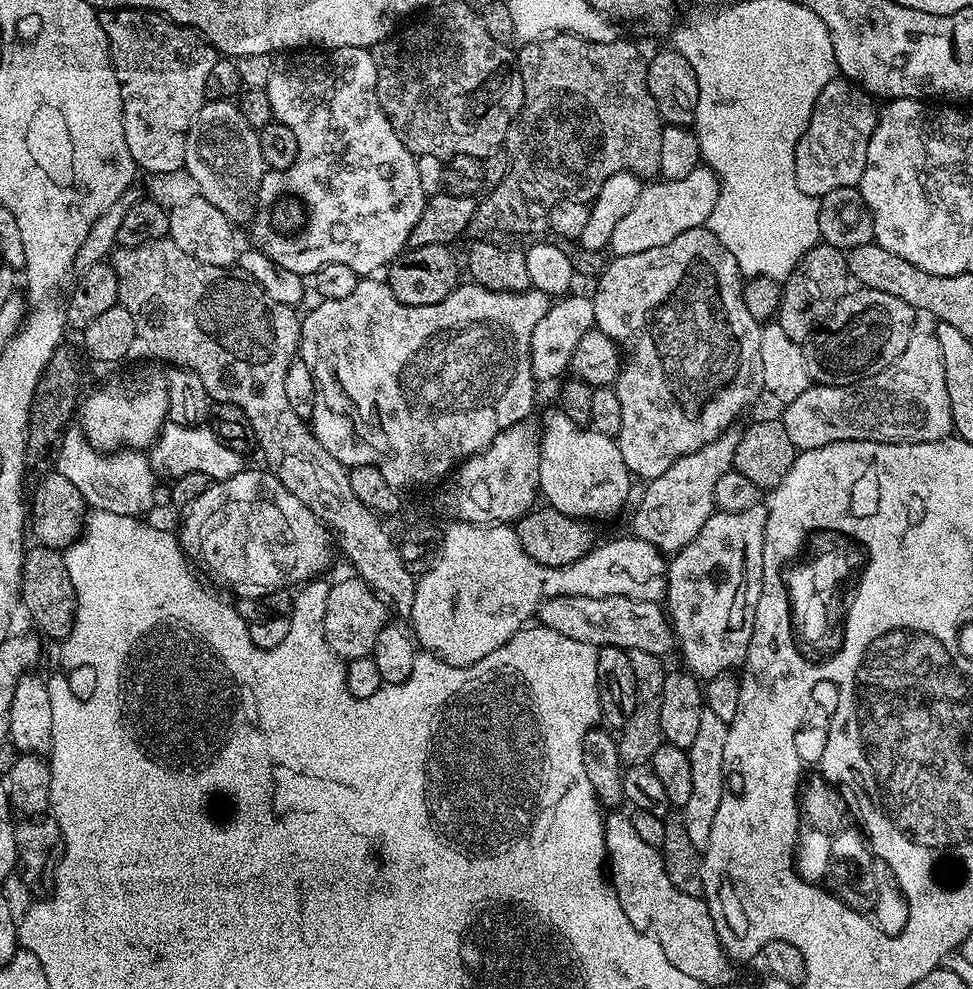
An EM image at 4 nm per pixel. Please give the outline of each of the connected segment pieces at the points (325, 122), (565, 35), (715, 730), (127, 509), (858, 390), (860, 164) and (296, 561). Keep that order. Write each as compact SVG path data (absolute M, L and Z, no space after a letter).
M369 49L296 50L285 55L284 58L285 60L281 64L279 61L273 67L266 91L270 98L273 117L279 123L290 126L290 130L294 130L294 135L298 137L298 158L294 158L294 166L290 166L286 170L265 171L260 183L260 191L256 194L254 219L250 224L250 229L252 228L251 243L260 251L265 252L279 268L294 270L294 274L305 278L311 277L312 273L318 271L322 266L334 262L338 262L341 266L350 266L350 270L354 270L362 278L371 277L373 274L379 273L376 272L379 268L380 271L387 269L388 265L408 248L410 230L414 230L414 222L418 222L418 218L422 218L426 197L422 190L422 182L418 182L416 157L410 150L406 150L406 146L402 146L398 134L394 134L394 130L378 102L376 97L376 83L378 82L376 58Z
M557 32L550 36L543 36L540 40L529 40L519 49L518 63L522 82L524 83L524 104L519 114L513 120L510 130L506 134L503 147L506 149L510 167L506 178L498 182L498 186L491 189L488 197L477 203L476 213L470 225L476 234L492 234L488 232L540 232L548 228L548 215L559 200L583 200L591 202L596 199L598 190L602 190L602 182L619 172L629 172L641 178L656 178L660 176L662 162L662 134L666 127L660 115L660 107L648 89L648 60L628 40L617 38L610 42L594 42L584 40L581 36L574 36L570 32Z
M704 711L698 725L698 734L694 742L686 749L690 758L690 774L693 779L690 802L682 809L686 834L690 834L690 842L698 850L707 848L710 842L710 829L714 826L714 814L718 814L718 802L722 802L724 793L724 751L728 737L728 725L718 718L718 714Z
M78 428L68 430L55 471L77 487L85 505L93 511L141 519L149 515L148 512L154 506L158 478L147 455L133 448L117 449L112 453L99 452Z
M917 330L913 332L910 342L906 342L906 350L902 350L902 354L898 354L898 358L894 358L894 362L884 371L874 374L873 376L864 376L861 380L853 380L851 382L829 382L827 384L813 383L802 394L798 394L798 398L794 398L794 402L783 405L782 423L786 426L786 434L790 434L790 442L794 442L794 446L800 452L806 450L814 450L822 446L830 446L830 442L871 442L874 444L917 444L918 442L934 442L935 440L947 440L953 435L952 415L950 414L950 394L946 392L946 366L942 364L942 349L938 346L938 338L931 332L923 332Z
M837 78L826 86L822 86L822 94L818 94L818 98L814 102L808 125L804 133L800 135L800 141L794 154L794 178L797 179L798 189L803 194L819 198L825 196L830 190L857 187L866 170L866 146L870 146L877 115L877 101L865 92L861 85Z
M245 467L229 480L209 483L208 489L187 505L184 521L178 527L178 539L189 561L205 564L212 576L229 584L240 598L262 598L283 588L292 590L317 579L328 568L334 552L334 536L312 511L271 472Z

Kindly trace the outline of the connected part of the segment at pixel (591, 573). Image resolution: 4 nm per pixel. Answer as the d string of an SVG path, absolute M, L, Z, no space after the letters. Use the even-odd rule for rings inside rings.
M463 522L449 525L444 541L439 541L431 570L416 581L410 628L423 651L459 668L470 666L498 650L498 646L531 621L528 620L531 616L533 619L537 615L547 597L621 596L660 602L668 589L665 553L631 534L605 544L597 543L570 566L551 568L534 562L534 558L522 550L515 527Z

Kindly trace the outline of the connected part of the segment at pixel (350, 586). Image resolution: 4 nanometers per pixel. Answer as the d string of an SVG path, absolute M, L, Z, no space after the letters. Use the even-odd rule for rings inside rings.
M364 580L335 581L330 594L326 598L326 614L324 615L324 633L330 650L341 660L347 662L354 658L371 656L374 642L378 642L378 634L382 634L385 624L389 623L390 608L375 590Z

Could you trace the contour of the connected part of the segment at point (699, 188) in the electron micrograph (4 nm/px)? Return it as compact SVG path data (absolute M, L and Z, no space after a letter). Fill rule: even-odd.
M707 166L690 170L686 178L677 180L657 179L641 187L638 202L618 222L614 234L610 234L608 248L613 257L626 254L642 254L642 250L654 250L654 246L666 246L678 234L686 234L686 230L703 228L708 223L714 202L718 202L720 180L715 172Z

